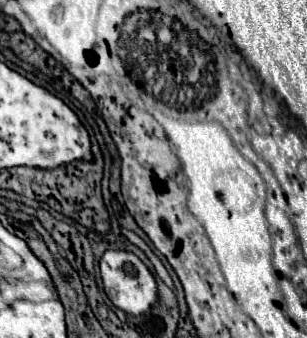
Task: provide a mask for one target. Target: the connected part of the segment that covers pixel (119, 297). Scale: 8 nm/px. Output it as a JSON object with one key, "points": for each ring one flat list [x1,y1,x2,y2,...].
{"points":[[107,250,101,256,101,260,99,260,99,268,101,268,101,278,103,278,105,294,123,312,127,312,127,314,143,314,157,300,155,278,151,276,147,266,133,252]]}

